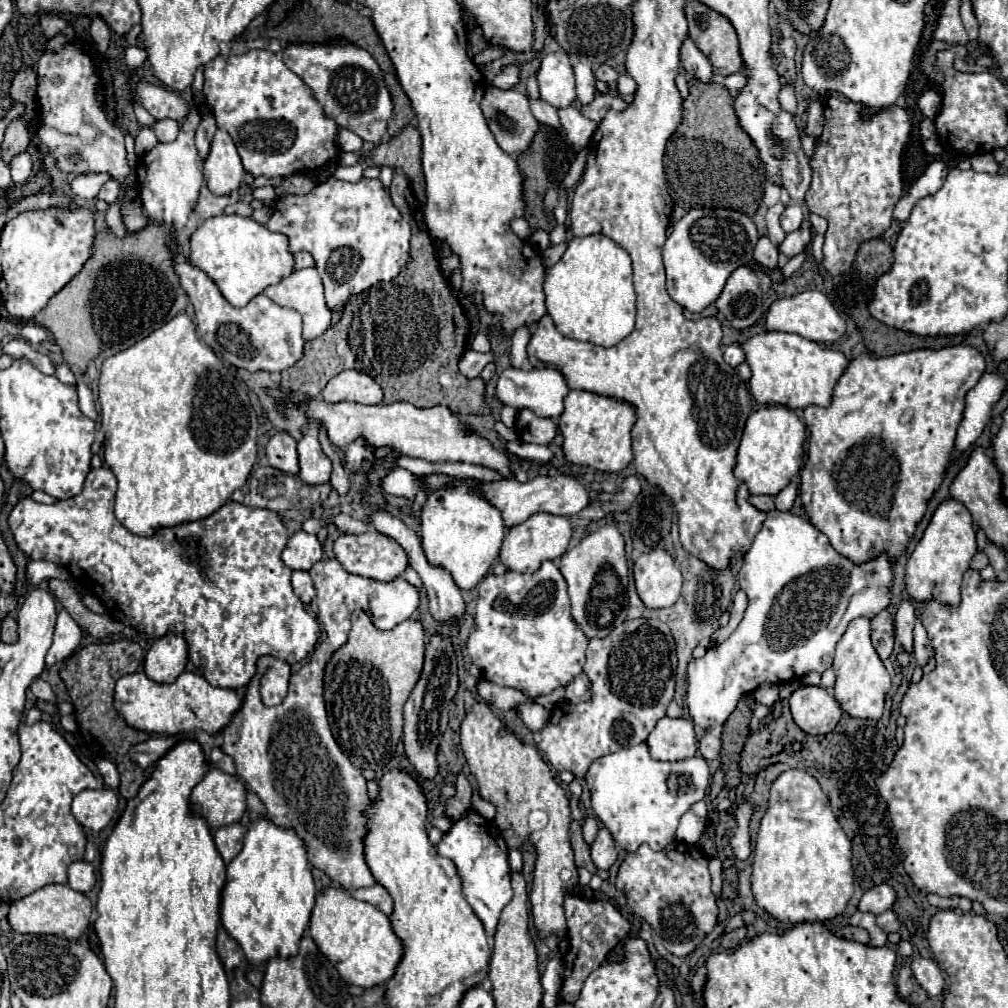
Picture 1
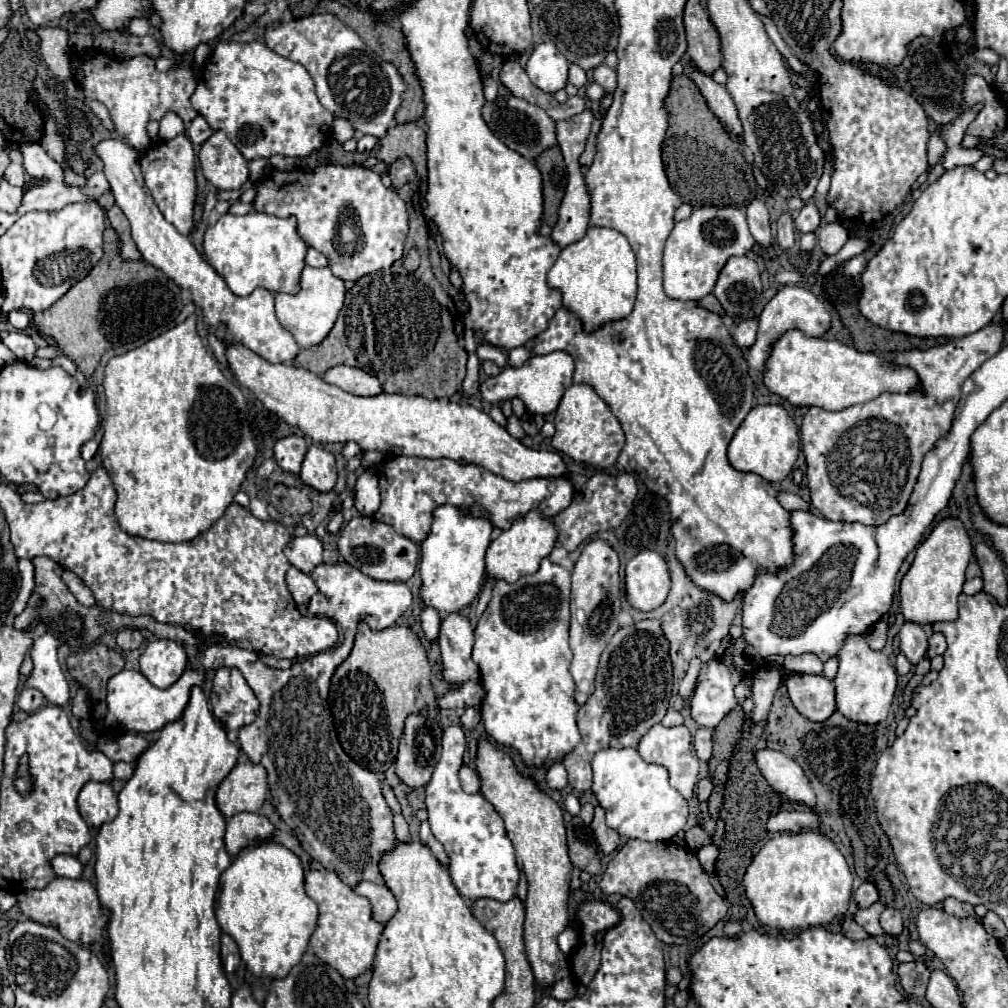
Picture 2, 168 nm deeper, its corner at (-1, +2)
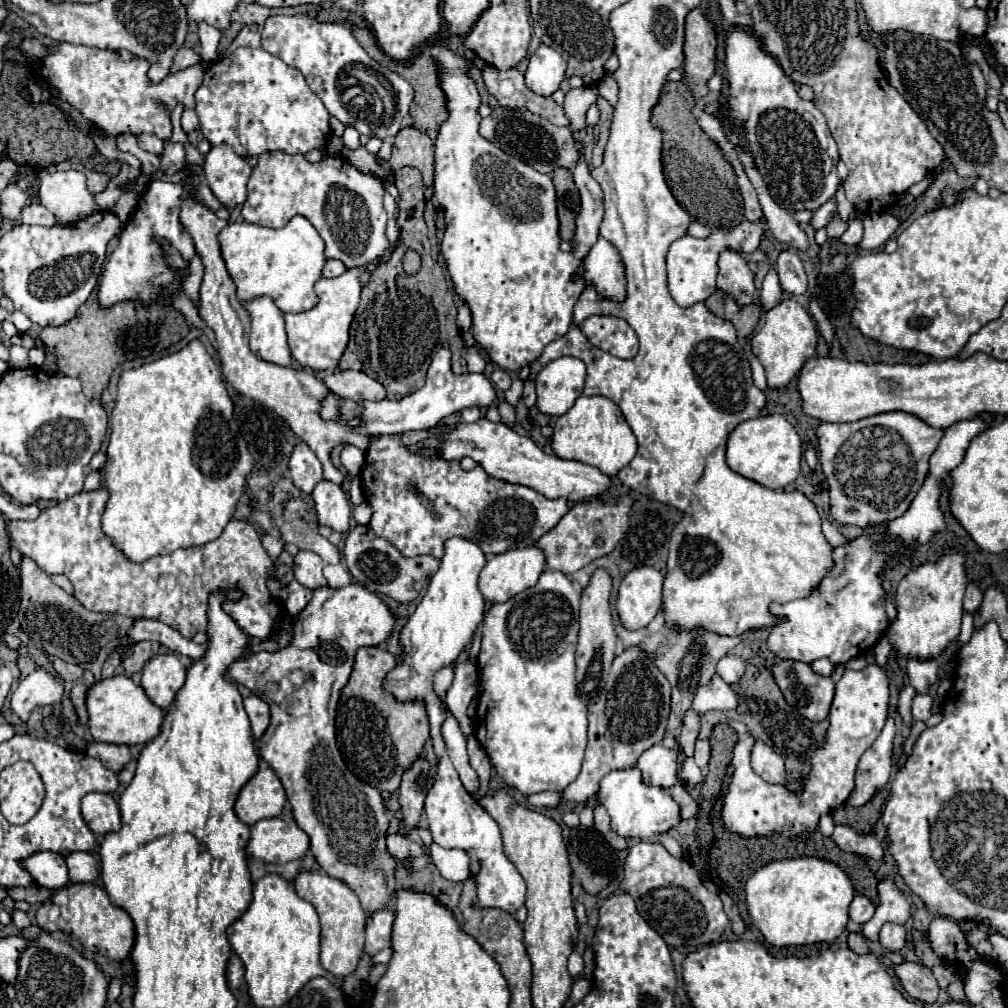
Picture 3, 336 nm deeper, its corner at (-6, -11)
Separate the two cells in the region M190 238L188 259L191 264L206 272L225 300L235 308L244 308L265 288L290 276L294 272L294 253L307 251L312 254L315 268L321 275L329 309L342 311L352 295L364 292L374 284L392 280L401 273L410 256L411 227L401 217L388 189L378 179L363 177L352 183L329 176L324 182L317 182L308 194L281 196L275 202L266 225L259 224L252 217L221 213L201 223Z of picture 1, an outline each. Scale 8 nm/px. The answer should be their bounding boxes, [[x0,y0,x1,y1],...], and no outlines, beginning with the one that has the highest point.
[[266,176,410,311],[190,215,294,308]]

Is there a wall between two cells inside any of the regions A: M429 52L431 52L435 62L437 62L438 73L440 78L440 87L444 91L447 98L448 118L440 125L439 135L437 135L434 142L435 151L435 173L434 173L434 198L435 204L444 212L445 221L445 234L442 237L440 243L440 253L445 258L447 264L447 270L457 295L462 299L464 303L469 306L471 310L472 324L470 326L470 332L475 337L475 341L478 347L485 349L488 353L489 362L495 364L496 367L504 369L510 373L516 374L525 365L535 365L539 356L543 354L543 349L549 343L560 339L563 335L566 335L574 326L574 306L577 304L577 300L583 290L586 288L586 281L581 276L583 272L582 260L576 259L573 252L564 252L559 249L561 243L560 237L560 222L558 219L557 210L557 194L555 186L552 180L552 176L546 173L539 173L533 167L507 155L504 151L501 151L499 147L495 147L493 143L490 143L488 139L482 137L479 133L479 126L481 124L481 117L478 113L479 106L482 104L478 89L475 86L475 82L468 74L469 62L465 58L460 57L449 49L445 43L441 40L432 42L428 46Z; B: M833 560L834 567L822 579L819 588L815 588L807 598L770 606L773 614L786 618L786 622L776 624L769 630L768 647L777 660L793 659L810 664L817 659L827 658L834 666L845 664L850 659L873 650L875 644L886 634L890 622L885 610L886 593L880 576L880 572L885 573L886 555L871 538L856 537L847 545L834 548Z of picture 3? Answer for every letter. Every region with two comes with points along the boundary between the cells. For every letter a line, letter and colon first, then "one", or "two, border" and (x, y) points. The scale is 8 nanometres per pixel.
A: one
B: one

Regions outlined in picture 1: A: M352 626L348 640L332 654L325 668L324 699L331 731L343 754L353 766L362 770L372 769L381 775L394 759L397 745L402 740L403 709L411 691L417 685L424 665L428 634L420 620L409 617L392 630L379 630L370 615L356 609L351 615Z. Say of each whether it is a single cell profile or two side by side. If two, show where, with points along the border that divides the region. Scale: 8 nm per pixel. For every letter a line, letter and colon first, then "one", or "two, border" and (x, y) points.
A: one

